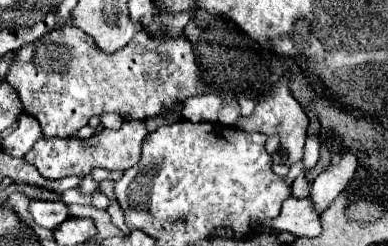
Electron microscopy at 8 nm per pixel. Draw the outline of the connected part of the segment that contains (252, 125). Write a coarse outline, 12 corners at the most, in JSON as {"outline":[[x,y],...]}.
{"outline":[[287,77],[249,117],[247,133],[277,135],[289,166],[303,157],[309,119]]}

